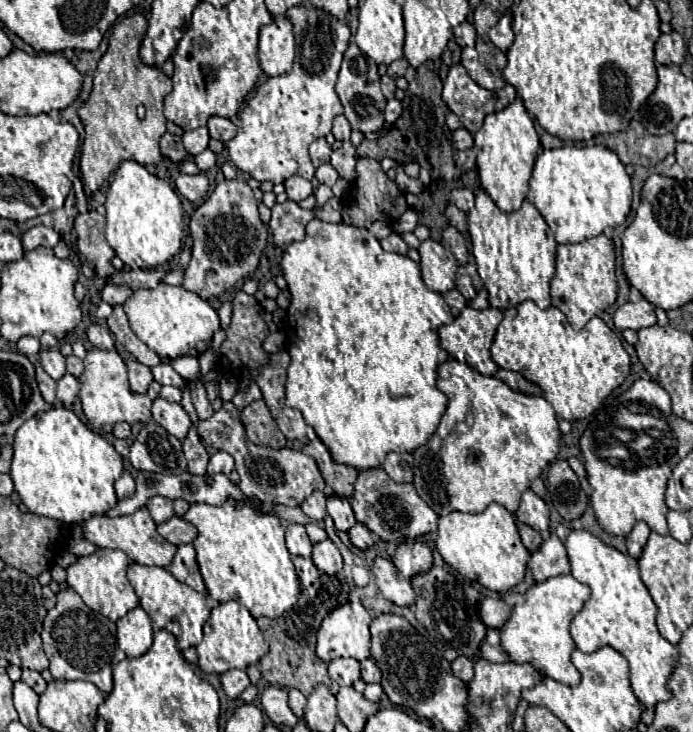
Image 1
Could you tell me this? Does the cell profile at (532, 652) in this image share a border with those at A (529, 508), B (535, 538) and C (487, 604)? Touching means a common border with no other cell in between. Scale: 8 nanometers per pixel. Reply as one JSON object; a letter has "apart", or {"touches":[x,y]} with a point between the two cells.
{"A":"apart","B":"apart","C":{"touches":[508,618]}}

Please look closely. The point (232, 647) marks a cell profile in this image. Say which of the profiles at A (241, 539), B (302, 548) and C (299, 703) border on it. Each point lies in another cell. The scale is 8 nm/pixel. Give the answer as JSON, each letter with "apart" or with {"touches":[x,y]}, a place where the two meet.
{"A":{"touches":[240,603]},"B":"apart","C":"apart"}

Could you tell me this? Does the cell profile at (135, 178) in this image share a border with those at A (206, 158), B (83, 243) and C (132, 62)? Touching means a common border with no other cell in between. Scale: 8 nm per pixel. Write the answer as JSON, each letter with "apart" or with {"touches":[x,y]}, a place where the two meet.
{"A":"apart","B":{"touches":[106,238]},"C":{"touches":[123,161]}}

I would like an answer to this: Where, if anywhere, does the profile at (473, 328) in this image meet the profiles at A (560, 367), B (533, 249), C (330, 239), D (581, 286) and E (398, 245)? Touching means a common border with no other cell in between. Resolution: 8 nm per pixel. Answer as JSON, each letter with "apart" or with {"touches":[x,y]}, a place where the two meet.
{"A":{"touches":[492,342]},"B":{"touches":[497,308]},"C":{"touches":[439,340]},"D":"apart","E":"apart"}

